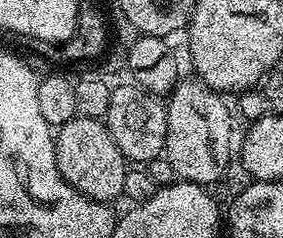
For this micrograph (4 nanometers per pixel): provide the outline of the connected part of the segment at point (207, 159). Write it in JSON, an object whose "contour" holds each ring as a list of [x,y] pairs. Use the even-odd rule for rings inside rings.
{"contour":[[[195,76],[181,77],[177,81],[171,94],[167,95],[166,105],[168,115],[166,116],[166,144],[164,154],[170,164],[173,165],[173,172],[177,179],[186,182],[196,182],[205,188],[211,187],[211,182],[218,183],[223,179],[229,162],[234,158],[234,142],[232,146],[232,114],[228,111],[228,106],[223,102],[217,91]]]}

